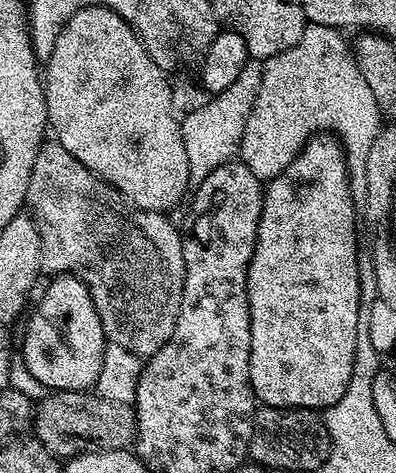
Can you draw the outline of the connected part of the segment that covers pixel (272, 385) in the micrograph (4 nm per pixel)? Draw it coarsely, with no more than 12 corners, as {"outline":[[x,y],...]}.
{"outline":[[344,146],[267,182],[248,264],[261,406],[323,411],[361,332]]}

